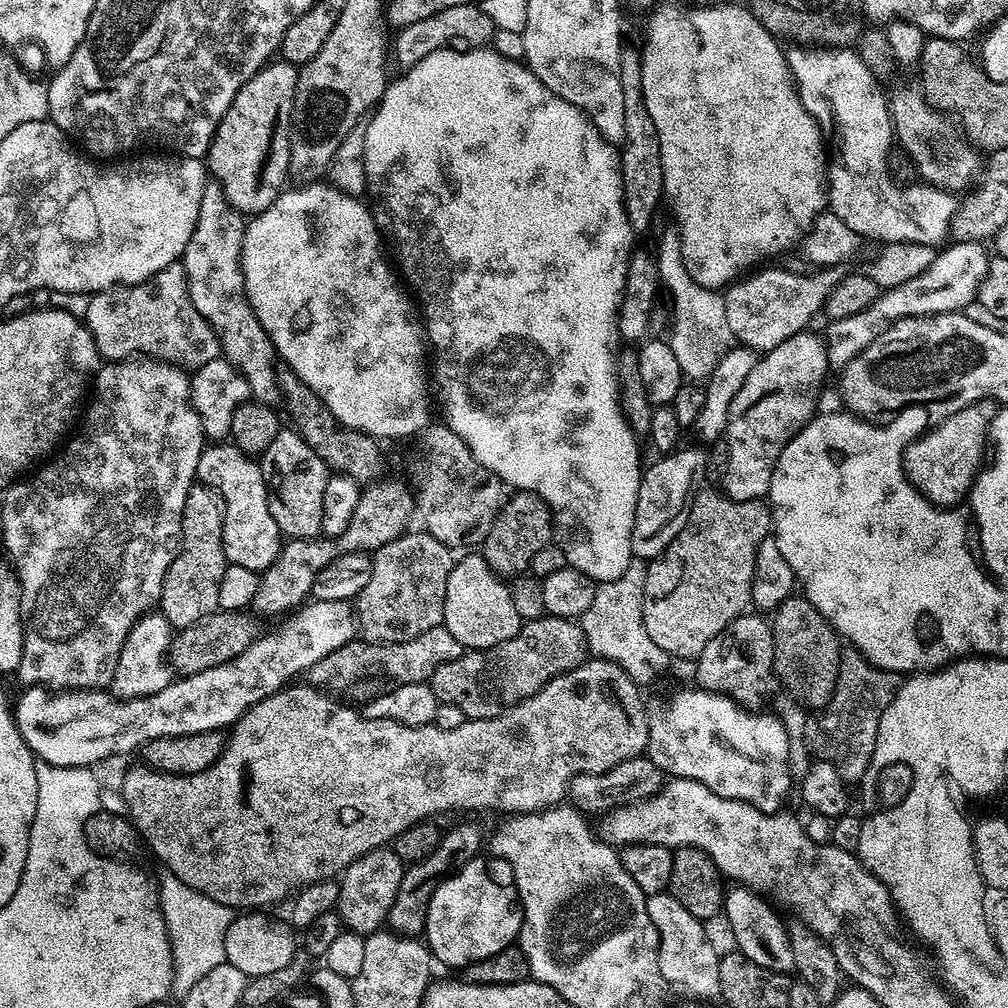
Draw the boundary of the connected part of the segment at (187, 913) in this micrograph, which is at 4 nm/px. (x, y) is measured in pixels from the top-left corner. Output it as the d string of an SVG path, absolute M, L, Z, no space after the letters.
M164 868L160 872L157 892L160 898L160 909L167 922L168 937L171 940L174 962L172 990L177 997L182 998L203 975L214 970L215 966L225 963L225 933L236 914L225 904L214 902L201 892L186 886L172 871Z

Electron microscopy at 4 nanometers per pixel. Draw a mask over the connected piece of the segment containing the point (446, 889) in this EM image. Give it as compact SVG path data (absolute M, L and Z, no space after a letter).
M477 858L462 866L456 875L449 876L438 890L434 890L423 935L428 951L439 963L441 960L456 970L463 970L468 964L490 958L490 954L498 954L498 950L513 947L523 920L524 909L520 906L515 887L508 882L499 884L492 877L484 858Z

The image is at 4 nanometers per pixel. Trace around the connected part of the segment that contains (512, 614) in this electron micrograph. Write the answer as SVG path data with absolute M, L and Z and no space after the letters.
M483 562L472 565L457 563L446 582L442 626L450 630L454 638L458 638L458 642L465 650L479 650L498 646L514 638L514 634L520 632L522 621L518 610L514 610L511 587L487 564Z

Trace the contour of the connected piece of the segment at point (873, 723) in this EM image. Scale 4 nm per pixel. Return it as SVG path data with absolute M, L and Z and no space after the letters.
M845 647L840 654L834 694L827 706L809 719L805 728L809 753L815 759L830 762L830 766L834 766L834 770L838 770L844 780L855 782L862 779L868 768L873 767L872 755L878 738L878 722L886 706L894 702L901 683L901 673L875 668L857 648Z

